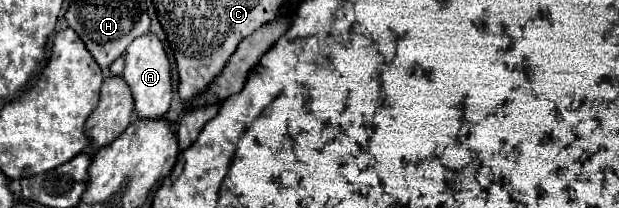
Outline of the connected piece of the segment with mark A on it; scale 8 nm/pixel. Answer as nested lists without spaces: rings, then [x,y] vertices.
[[[149,32],[147,36],[135,38],[127,48],[127,60],[123,78],[127,80],[133,98],[135,98],[135,114],[139,118],[157,118],[169,110],[171,98],[173,98],[173,84],[171,84],[171,62],[165,54],[163,42],[157,38],[157,34]]]

